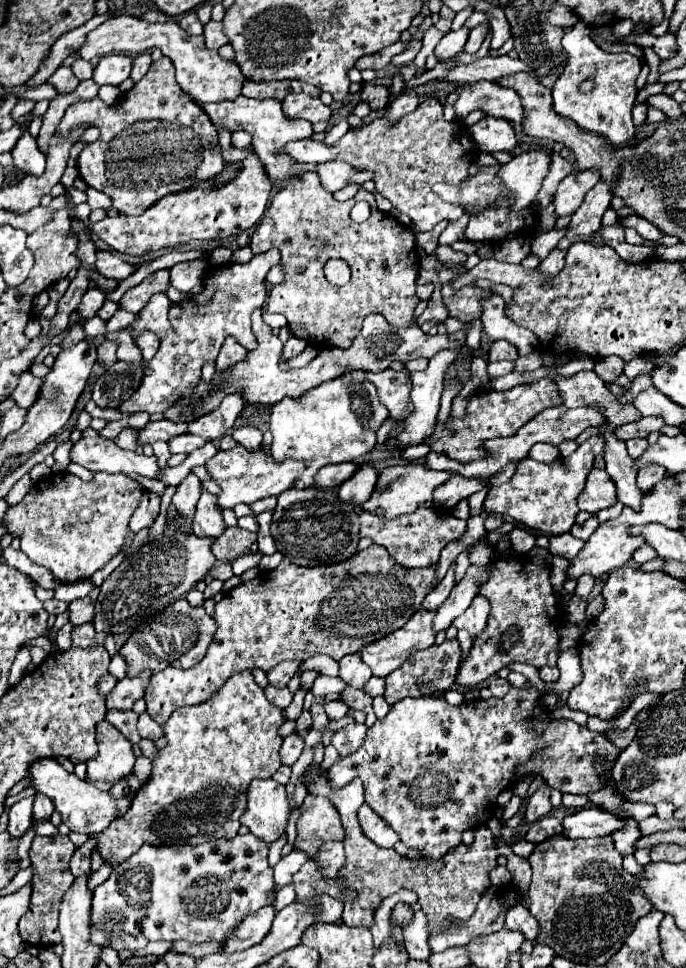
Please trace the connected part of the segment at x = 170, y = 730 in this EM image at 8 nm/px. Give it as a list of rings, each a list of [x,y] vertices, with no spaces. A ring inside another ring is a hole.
[[[250,670],[234,672],[220,690],[208,700],[196,706],[182,706],[162,724],[166,746],[158,748],[152,758],[152,772],[132,800],[132,808],[126,818],[114,820],[114,826],[98,834],[90,834],[96,840],[96,850],[106,862],[120,864],[138,852],[144,844],[172,846],[172,844],[204,844],[214,838],[232,838],[238,834],[240,816],[246,812],[248,786],[254,778],[272,778],[282,766],[280,746],[282,736],[278,730],[286,722],[284,710],[274,706],[254,682]]]

